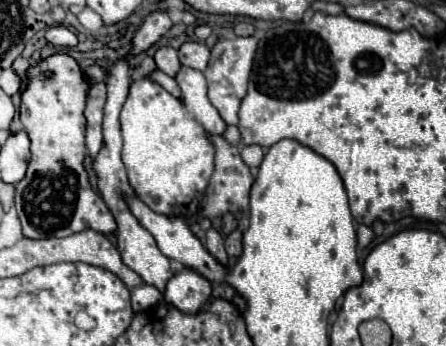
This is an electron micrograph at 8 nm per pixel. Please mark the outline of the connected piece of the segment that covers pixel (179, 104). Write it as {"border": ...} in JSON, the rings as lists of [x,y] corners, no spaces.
{"border":[[[146,57],[140,67],[132,71],[132,85],[128,99],[122,107],[120,113],[120,129],[124,137],[124,147],[122,147],[122,161],[128,173],[130,187],[134,189],[134,195],[142,199],[152,211],[162,213],[162,215],[178,215],[178,217],[192,217],[196,215],[204,189],[210,181],[210,175],[214,171],[214,145],[208,137],[222,135],[226,131],[226,121],[220,117],[216,109],[207,96],[207,82],[201,71],[181,66],[176,73],[177,84],[182,92],[182,99],[166,93],[158,83],[152,83],[148,79],[148,73],[152,73],[152,57]]]}

